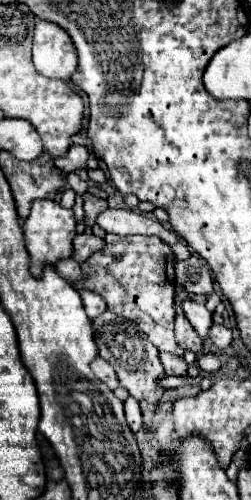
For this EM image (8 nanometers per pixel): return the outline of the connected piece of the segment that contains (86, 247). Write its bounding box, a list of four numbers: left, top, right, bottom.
[74,233,104,263]

